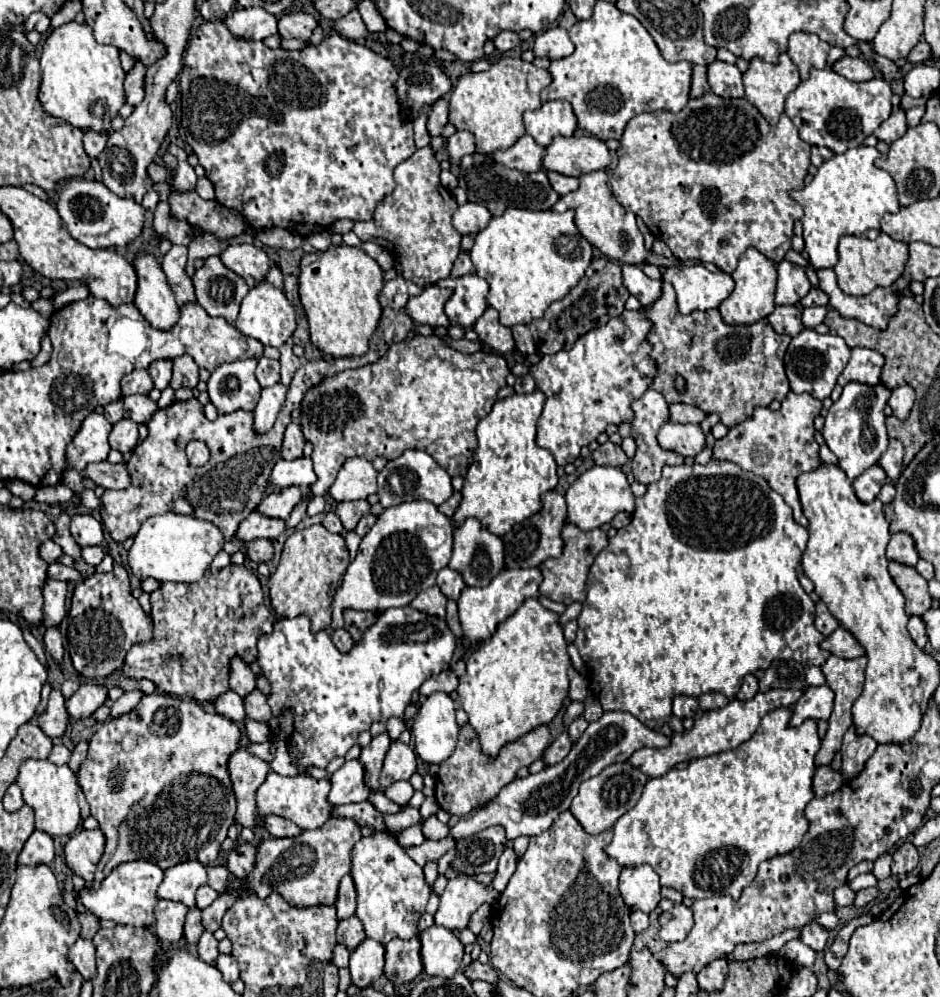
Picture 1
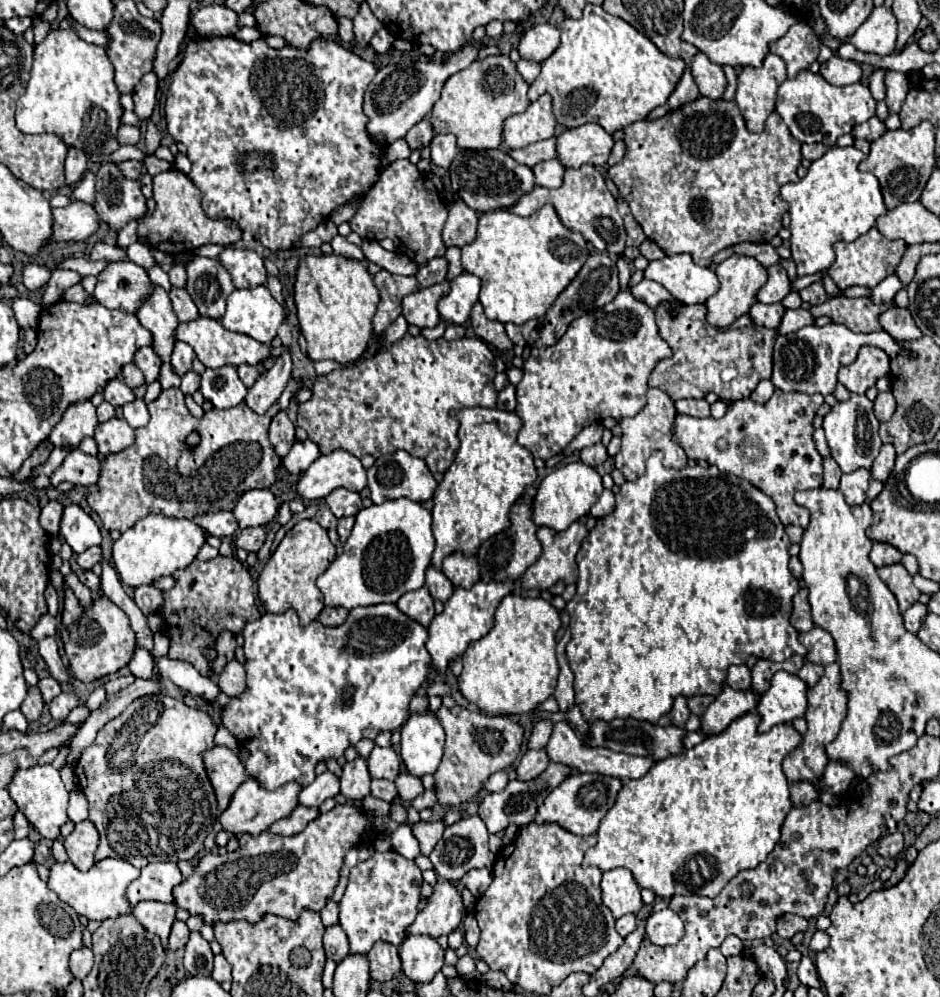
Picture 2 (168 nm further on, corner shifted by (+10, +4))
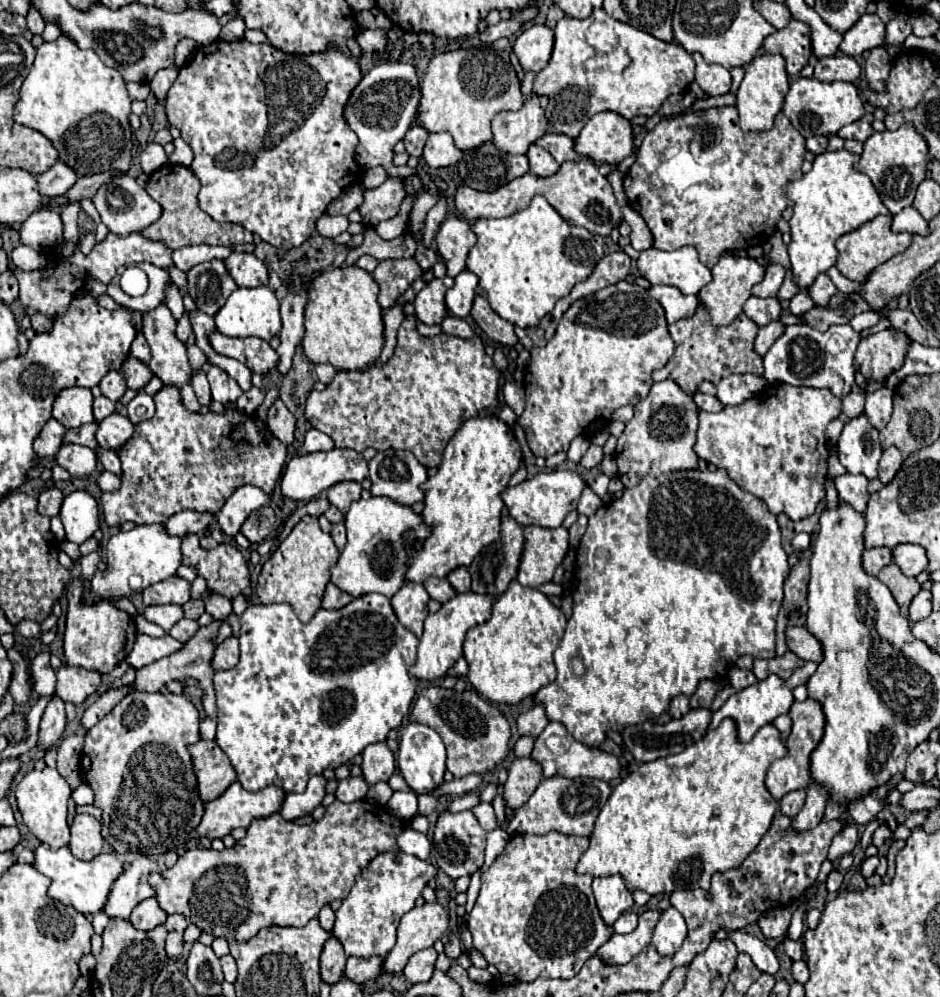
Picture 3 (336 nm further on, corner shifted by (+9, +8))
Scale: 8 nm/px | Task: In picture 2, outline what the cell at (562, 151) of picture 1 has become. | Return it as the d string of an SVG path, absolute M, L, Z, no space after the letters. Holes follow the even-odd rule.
M583 124L557 136L559 162L565 168L579 168L583 164L603 166L613 150L613 144L613 136L605 132L601 124Z

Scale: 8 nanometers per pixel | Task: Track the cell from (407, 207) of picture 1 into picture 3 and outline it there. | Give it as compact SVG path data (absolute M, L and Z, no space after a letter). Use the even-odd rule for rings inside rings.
M388 176L382 186L374 190L366 190L364 204L358 208L362 216L362 224L366 228L376 228L376 222L384 222L388 218L398 216L404 194L406 194L404 180L394 176Z

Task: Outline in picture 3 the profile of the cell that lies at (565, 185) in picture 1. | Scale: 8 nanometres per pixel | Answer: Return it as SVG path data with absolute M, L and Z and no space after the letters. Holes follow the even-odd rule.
M536 144L530 146L526 156L530 160L530 174L534 174L534 176L546 178L546 176L552 176L552 174L556 174L560 170L560 164L546 150L542 150Z

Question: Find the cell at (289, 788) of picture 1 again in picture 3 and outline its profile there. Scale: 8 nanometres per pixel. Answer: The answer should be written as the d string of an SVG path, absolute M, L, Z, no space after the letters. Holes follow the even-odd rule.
M234 782L220 798L206 804L206 814L202 816L202 822L200 822L198 830L194 830L194 834L208 836L210 840L224 838L238 826L248 828L252 824L252 820L268 818L268 816L276 814L282 808L284 798L286 798L286 792L282 788L276 788L276 786L268 786L268 788L258 790L258 792L248 792L248 790L244 790L244 786L240 782Z

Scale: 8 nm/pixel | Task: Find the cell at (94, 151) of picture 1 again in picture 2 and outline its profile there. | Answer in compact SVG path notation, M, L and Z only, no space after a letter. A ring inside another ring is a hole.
M69 148L65 158L65 186L77 184L87 170L87 156L75 148Z

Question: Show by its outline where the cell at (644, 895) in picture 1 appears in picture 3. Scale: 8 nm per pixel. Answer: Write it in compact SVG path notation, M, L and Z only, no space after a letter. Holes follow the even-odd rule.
M620 874L594 878L592 890L594 890L598 910L608 926L612 926L620 914L624 914L626 910L630 910L634 906L632 892L628 890L628 886Z

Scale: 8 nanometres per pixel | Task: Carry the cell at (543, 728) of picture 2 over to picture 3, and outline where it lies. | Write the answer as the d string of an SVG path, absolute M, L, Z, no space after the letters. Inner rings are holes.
M520 736L520 740L514 744L514 754L518 756L518 758L522 758L522 756L530 756L530 752L532 752L532 748L534 748L534 736Z

